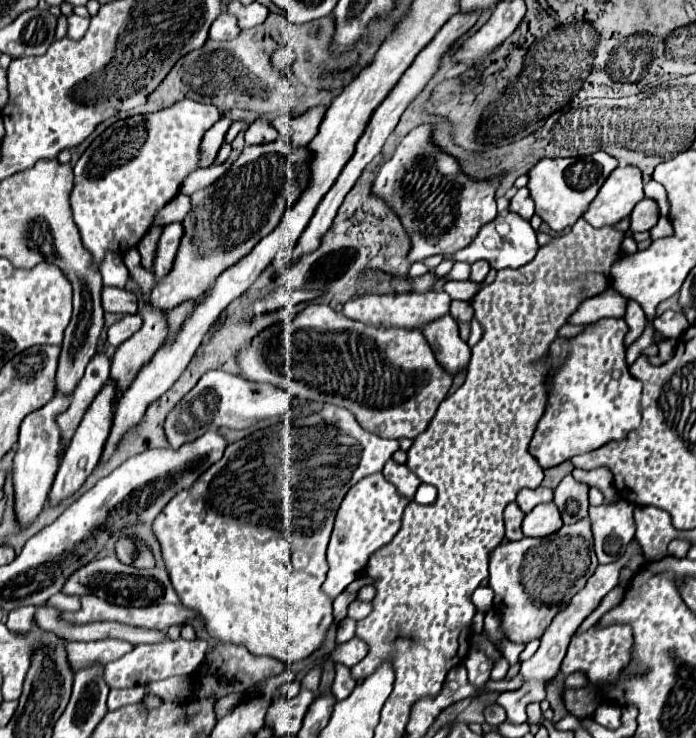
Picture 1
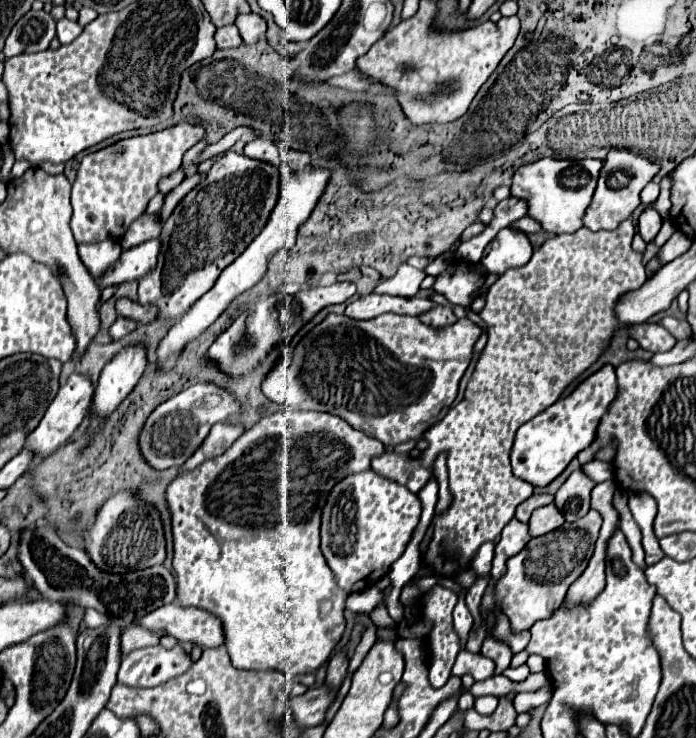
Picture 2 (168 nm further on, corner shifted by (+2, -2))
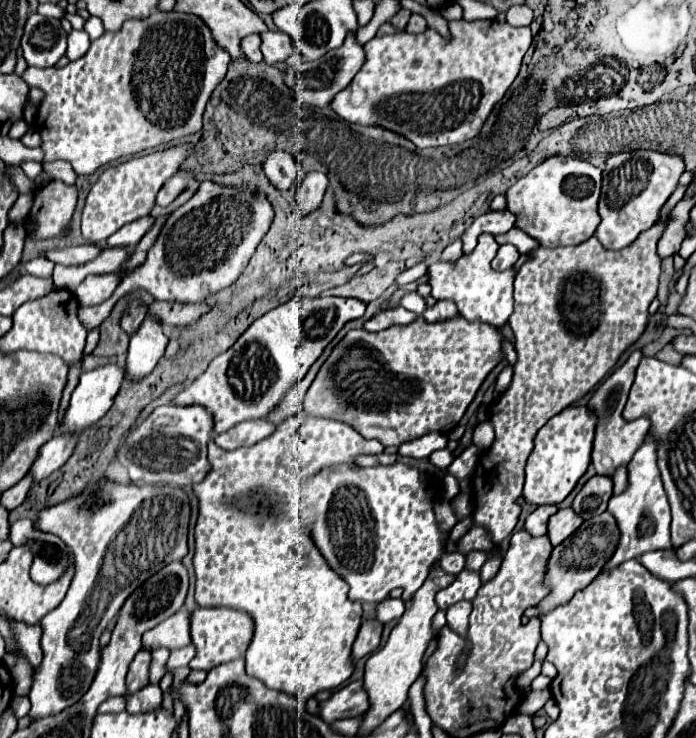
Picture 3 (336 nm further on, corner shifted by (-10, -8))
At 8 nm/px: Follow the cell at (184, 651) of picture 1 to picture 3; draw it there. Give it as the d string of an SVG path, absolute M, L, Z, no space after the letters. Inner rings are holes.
M192 644L180 648L180 650L172 650L170 652L170 660L168 660L168 672L174 670L174 668L182 668L182 666L188 666L188 662L194 658L196 654L196 648Z

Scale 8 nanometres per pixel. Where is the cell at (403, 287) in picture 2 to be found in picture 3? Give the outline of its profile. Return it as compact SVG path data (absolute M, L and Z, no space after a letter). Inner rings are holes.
M418 292L406 294L400 304L402 304L406 310L410 310L410 312L414 312L414 314L418 314L418 316L420 316L420 314L424 312L424 308L426 308L426 302L422 300L422 296L420 296Z

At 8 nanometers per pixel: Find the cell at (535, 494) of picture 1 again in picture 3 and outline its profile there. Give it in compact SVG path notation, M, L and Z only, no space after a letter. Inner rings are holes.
M538 506L524 524L524 530L532 536L544 536L546 534L546 526L548 526L548 518L552 514L556 514L558 508L556 506Z

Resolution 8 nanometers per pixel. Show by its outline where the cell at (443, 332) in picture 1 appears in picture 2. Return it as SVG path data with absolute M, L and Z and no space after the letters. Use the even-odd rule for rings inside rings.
M436 306L436 308L432 308L430 312L426 312L424 316L420 316L420 322L422 322L422 324L428 324L428 326L432 326L432 328L444 328L444 326L456 322L456 320L458 320L458 318L454 316L452 308L444 308L444 306Z

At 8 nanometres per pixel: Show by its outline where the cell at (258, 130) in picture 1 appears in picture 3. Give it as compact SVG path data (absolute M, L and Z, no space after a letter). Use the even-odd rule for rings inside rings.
M274 152L264 162L264 174L278 190L292 190L300 182L300 172L294 158L286 152Z

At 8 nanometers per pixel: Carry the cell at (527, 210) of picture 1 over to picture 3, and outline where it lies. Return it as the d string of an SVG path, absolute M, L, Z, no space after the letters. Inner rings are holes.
M508 210L502 212L486 212L482 216L478 216L468 230L462 234L464 240L464 252L468 248L468 244L472 244L472 240L476 240L480 234L488 232L488 234L506 234L512 226L514 226L514 214L510 214Z

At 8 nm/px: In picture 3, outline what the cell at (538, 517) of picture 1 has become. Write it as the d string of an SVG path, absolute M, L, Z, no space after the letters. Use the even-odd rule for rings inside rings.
M572 508L558 510L548 522L548 538L554 546L564 542L578 526L582 524L582 516L578 516Z

